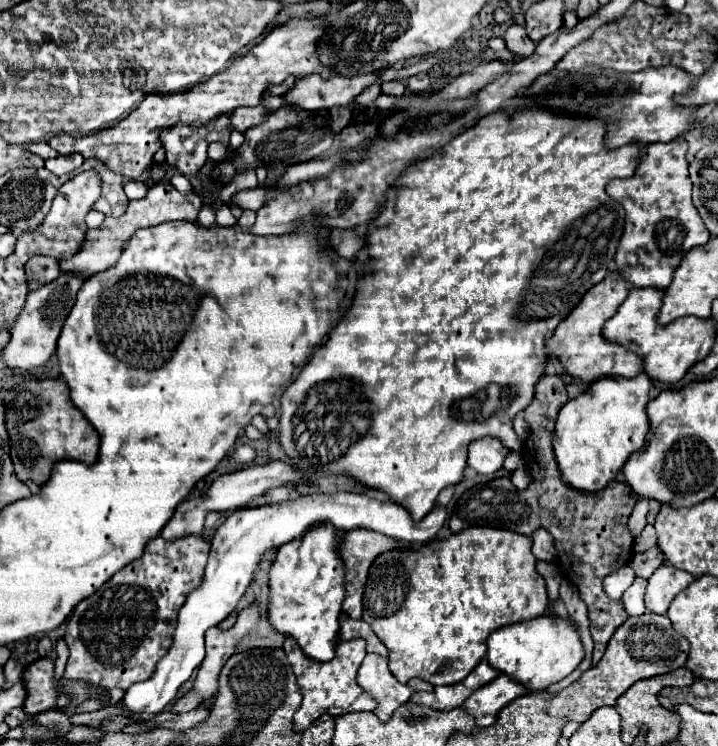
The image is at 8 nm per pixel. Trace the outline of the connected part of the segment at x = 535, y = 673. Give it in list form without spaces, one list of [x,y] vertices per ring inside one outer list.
[[[542,614],[532,620],[508,624],[494,630],[488,638],[486,658],[492,664],[492,668],[516,678],[530,692],[536,692],[572,674],[584,660],[584,646],[574,620]]]

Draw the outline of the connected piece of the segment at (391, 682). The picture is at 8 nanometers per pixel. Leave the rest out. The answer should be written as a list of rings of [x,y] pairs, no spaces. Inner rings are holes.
[[[366,654],[362,666],[358,668],[358,684],[376,698],[378,706],[374,714],[382,722],[386,722],[398,706],[408,702],[414,692],[434,690],[430,682],[424,682],[420,678],[412,678],[406,684],[398,682],[394,674],[388,670],[388,658],[376,654]]]

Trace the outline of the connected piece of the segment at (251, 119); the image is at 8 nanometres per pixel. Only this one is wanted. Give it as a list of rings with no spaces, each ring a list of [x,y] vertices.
[[[260,98],[258,106],[240,106],[232,112],[232,126],[234,130],[248,130],[250,126],[256,126],[264,120],[268,120],[270,116],[270,110],[264,106],[264,98]]]

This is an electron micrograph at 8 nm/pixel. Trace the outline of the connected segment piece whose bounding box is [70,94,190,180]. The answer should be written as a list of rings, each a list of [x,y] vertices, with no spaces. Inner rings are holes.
[[[150,94],[136,110],[132,110],[124,120],[120,120],[116,126],[100,130],[96,134],[90,136],[82,136],[82,138],[74,138],[70,152],[80,152],[84,158],[98,158],[102,162],[106,162],[110,166],[112,172],[122,174],[130,180],[146,180],[148,172],[150,172],[150,164],[152,164],[152,156],[154,152],[162,146],[158,140],[158,134],[162,128],[168,128],[172,124],[180,124],[180,122],[188,122],[184,118],[188,118],[188,110],[168,110],[170,106],[164,104],[166,100],[162,100],[160,94]]]

